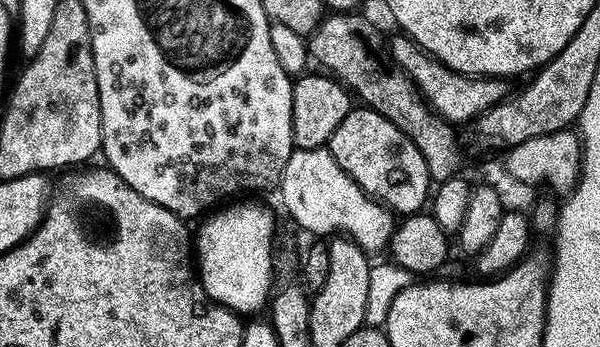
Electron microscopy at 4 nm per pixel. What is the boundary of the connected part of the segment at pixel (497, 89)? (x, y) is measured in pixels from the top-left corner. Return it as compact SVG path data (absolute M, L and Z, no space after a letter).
M397 33L394 39L388 40L387 51L392 62L408 75L411 82L421 92L429 108L450 125L467 121L469 123L511 95L510 84L506 80L459 73L440 63L433 55L429 55L404 33Z

